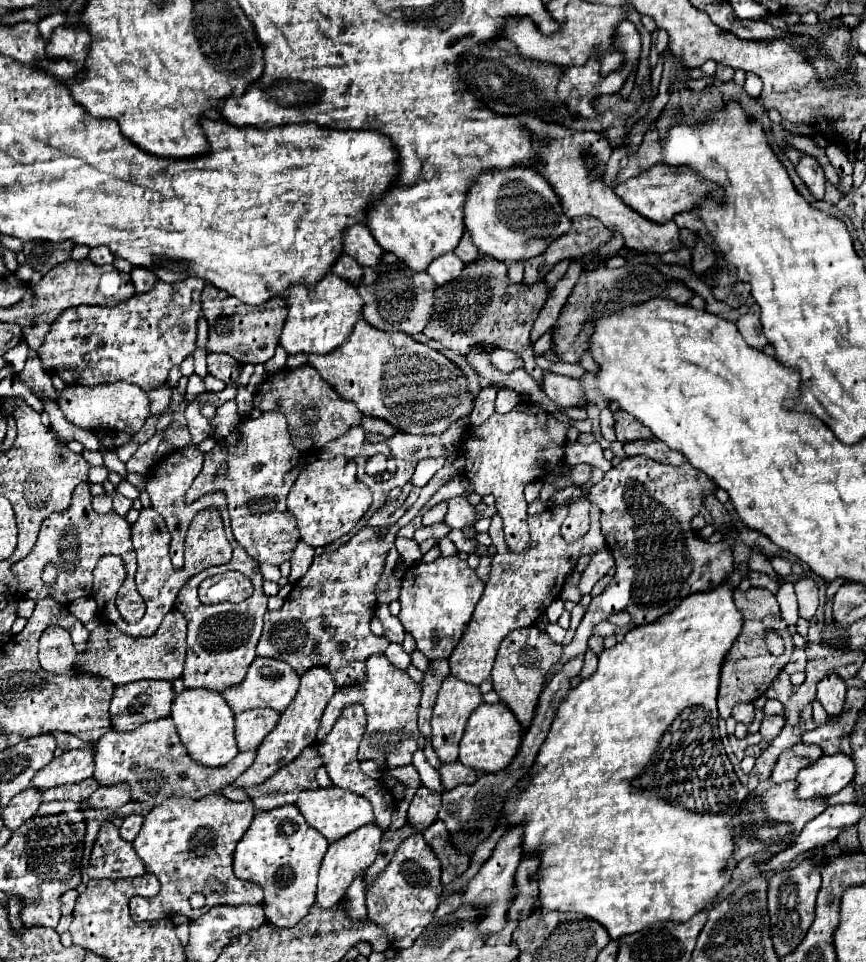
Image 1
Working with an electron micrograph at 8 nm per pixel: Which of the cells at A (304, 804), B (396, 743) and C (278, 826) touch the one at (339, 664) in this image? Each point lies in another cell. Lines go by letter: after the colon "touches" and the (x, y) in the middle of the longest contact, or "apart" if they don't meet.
A: apart
B: touches (363, 671)
C: apart

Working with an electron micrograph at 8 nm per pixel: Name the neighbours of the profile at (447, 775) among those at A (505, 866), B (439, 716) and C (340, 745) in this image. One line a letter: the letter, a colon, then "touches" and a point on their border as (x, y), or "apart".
A: apart
B: touches (449, 762)
C: apart

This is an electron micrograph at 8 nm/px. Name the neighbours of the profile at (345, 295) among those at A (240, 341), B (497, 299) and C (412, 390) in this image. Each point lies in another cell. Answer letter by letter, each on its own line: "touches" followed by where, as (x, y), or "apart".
A: touches (284, 322)
B: apart
C: touches (339, 345)

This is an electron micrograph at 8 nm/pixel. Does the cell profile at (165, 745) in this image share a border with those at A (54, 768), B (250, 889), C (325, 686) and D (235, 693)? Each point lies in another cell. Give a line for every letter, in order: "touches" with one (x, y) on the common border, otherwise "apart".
A: touches (95, 761)
B: touches (186, 796)
C: touches (245, 769)
D: apart

